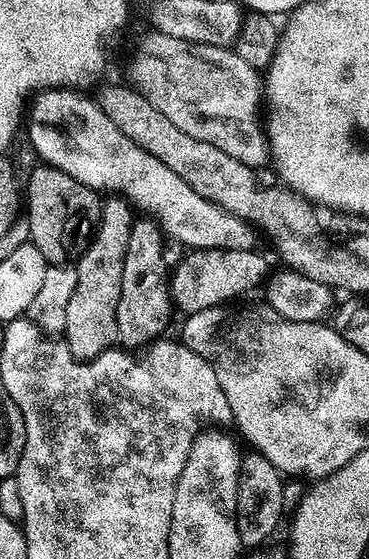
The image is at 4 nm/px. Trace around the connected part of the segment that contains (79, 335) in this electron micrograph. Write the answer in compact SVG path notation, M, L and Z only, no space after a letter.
M120 195L105 196L100 206L100 220L85 244L89 245L80 261L75 262L78 283L66 306L66 327L62 336L72 354L81 361L91 361L111 348L115 342L112 340L117 340L118 295L122 295L122 266L126 264L126 246L130 243L133 220L134 209L129 202Z

